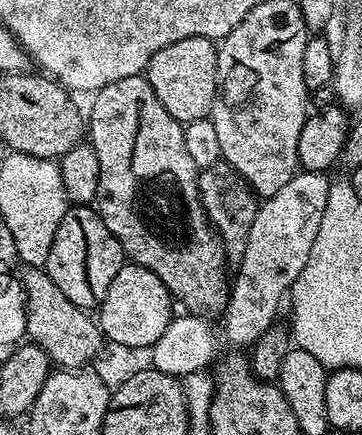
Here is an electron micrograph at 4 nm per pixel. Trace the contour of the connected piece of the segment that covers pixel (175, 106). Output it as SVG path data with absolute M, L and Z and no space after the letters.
M205 36L182 38L182 42L174 42L148 63L146 75L150 86L154 86L154 94L158 94L158 102L166 106L166 110L185 126L196 124L199 120L207 121L212 114L216 101L216 75L218 74L217 45Z

